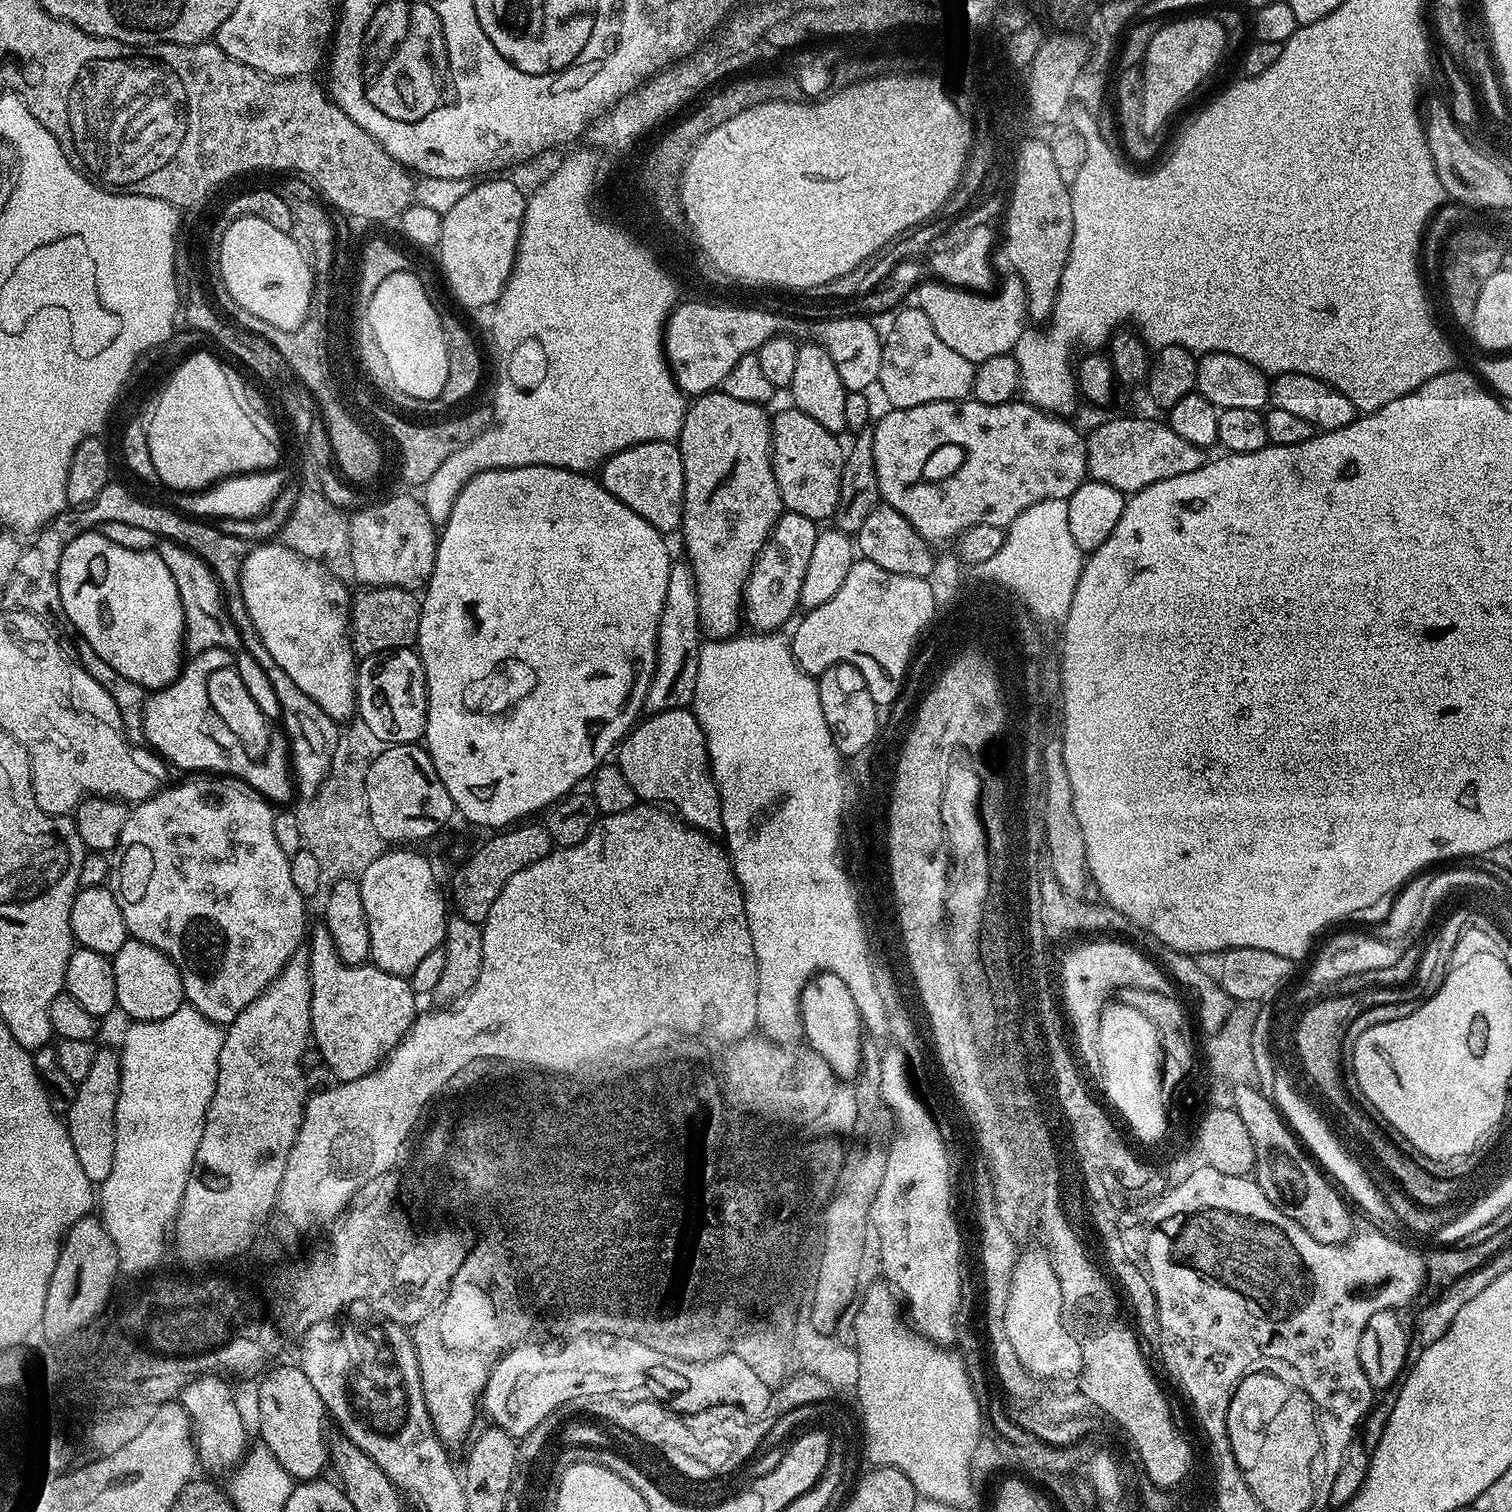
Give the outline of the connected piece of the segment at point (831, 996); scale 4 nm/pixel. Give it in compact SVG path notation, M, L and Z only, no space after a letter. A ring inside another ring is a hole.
M818 972L805 984L800 995L800 1027L807 1045L820 1053L841 1078L852 1078L860 1072L860 1055L864 1052L862 1009L854 1002L854 994L846 990L846 982L833 972Z

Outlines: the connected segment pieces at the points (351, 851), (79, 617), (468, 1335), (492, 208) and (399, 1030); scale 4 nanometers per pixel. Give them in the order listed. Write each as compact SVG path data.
M362 726L348 733L336 753L332 778L313 803L300 808L299 826L300 832L303 832L303 847L308 848L314 858L318 858L318 866L325 881L359 877L366 866L374 862L374 858L386 851L385 840L380 837L378 830L374 830L374 822L370 822L370 810L366 802L365 760L368 760L370 751L377 750L378 741L374 735L368 735Z
M100 530L82 532L62 550L56 581L68 624L76 627L82 640L123 678L145 690L159 690L167 688L180 675L180 654L185 651L182 600L170 571L157 552L124 549L108 541Z
M475 1289L444 1294L438 1308L430 1310L417 1322L412 1336L423 1400L432 1428L442 1444L458 1444L473 1426L487 1378L503 1355L503 1341L491 1297Z
M484 178L473 183L472 189L464 198L455 203L454 208L444 214L442 238L438 245L440 268L444 271L444 280L452 291L452 296L468 308L484 308L495 305L506 286L509 274L516 261L516 247L520 241L520 227L524 221L525 189L512 180L504 178Z
M317 926L313 932L311 929L306 940L306 951L308 953L308 969L312 979L310 1018L312 1019L311 1039L314 1041L314 1048L320 1051L325 1066L332 1070L337 1081L362 1078L380 1067L388 1054L394 1051L404 1039L404 1035L410 1030L412 1021L418 1015L418 1009L416 1009L418 996L413 992L405 977L390 974L386 970L377 968L371 962L344 963L336 952L328 929L323 926Z

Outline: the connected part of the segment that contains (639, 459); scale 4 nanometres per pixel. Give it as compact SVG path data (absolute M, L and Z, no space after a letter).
M673 441L642 442L608 457L598 469L598 479L606 491L618 498L618 502L630 506L630 510L646 518L650 526L665 534L671 534L672 531L675 533L679 529L680 520L684 517L684 467L679 447Z

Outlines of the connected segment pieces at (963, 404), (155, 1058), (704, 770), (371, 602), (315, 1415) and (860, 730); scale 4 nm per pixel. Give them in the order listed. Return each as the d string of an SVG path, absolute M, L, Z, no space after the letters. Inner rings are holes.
M969 398L966 400L943 400L922 406L888 410L888 413L880 421L878 421L879 419L875 421L876 428L874 424L871 429L874 438L874 466L878 474L881 501L894 510L898 510L898 514L902 514L902 518L906 518L906 522L910 522L910 526L914 526L914 530L918 530L918 534L923 540L928 541L932 546L938 546L943 540L955 541L968 528L979 524L1007 529L1008 525L1014 522L1014 518L1018 518L1018 514L1022 514L1022 510L1026 510L1043 500L1067 500L1088 476L1088 445L1085 437L1082 432L1080 436L1079 430L1074 425L1060 420L1064 418L1059 415L1044 412L1041 408L1035 408L1033 404L1027 402L1016 403L1009 402L990 406Z
M183 1004L174 1014L160 1020L141 1020L129 1023L120 1045L120 1093L116 1103L116 1141L114 1142L114 1166L110 1166L110 1174L98 1188L98 1216L104 1222L104 1229L110 1234L114 1246L118 1250L118 1262L120 1272L128 1276L140 1276L148 1272L164 1256L164 1235L169 1235L172 1222L169 1217L174 1216L172 1209L180 1207L181 1188L186 1188L185 1177L192 1173L192 1167L196 1160L198 1142L202 1138L204 1130L207 1097L213 1093L216 1086L218 1072L218 1056L221 1054L222 1042L224 1041L223 1029L208 1019L189 1004Z
M675 708L645 715L620 741L618 756L619 752L620 769L622 774L626 774L626 782L634 786L637 798L670 806L684 823L700 832L707 832L713 838L723 833L720 795L708 761L706 738L691 710Z
M406 588L359 589L360 593L350 600L348 630L353 653L363 658L376 652L389 652L395 648L413 647L418 638L420 625L420 600L415 591Z
M295 1363L284 1364L281 1368L276 1368L260 1384L260 1389L256 1392L256 1412L260 1415L260 1436L263 1447L269 1448L278 1458L278 1462L284 1465L297 1481L317 1479L320 1472L330 1464L330 1450L327 1441L320 1439L324 1436L324 1418L326 1419L326 1409L322 1398L318 1396L318 1391L310 1384L310 1379Z
M832 664L818 678L822 714L826 714L826 726L832 731L832 741L841 757L859 757L873 744L878 729L878 711L874 698L862 678L862 674L849 664Z

